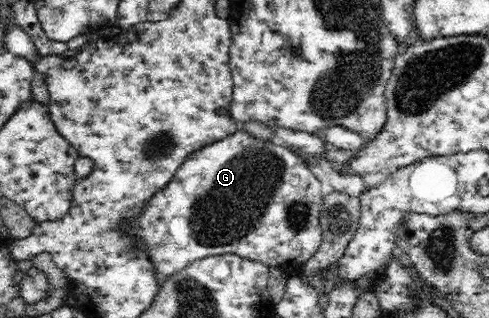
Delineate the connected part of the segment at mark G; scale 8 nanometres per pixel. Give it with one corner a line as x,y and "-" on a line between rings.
247,129
237,130
233,135
197,152
196,156
193,156
191,160
185,161
185,165
181,167
173,183
169,183
169,187
163,193
157,193
157,197
153,197
153,201
148,204
148,208
144,209
144,219
140,221
138,226
141,238
147,241
149,248
152,250
152,260
156,261
156,267
160,270
160,275
164,277
165,275
175,273
175,271
183,269
189,261
195,261
197,258
234,254
246,260
257,261
257,263
265,265
266,268
277,267
287,280
299,278
304,265
311,261
312,257
322,248
325,241
320,215
324,208
325,197
327,196
323,195
323,185
313,175
311,166
310,159
291,147
284,145
276,139
257,139

